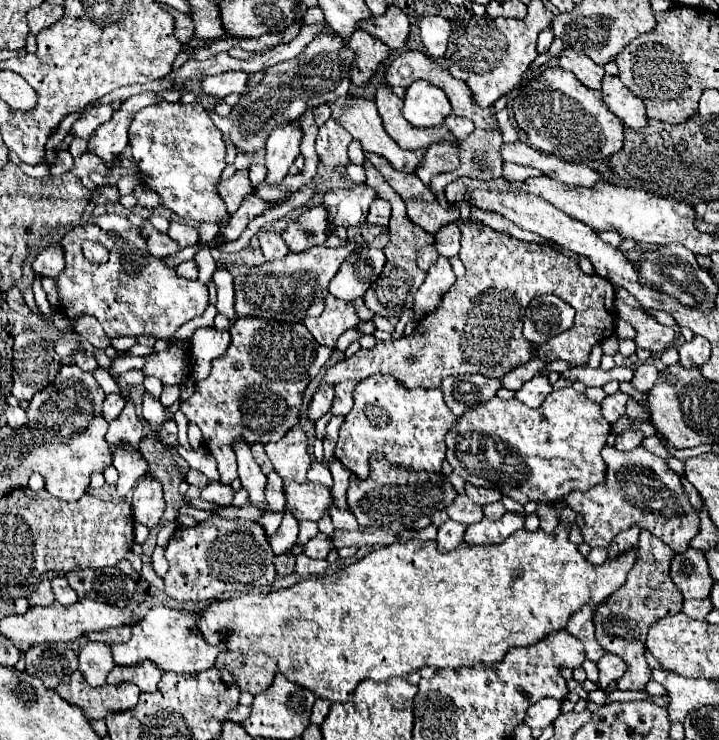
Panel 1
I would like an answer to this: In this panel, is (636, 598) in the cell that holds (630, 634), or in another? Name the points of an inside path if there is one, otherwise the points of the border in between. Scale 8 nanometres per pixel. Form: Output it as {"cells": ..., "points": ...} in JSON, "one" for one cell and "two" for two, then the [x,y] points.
{"cells":"one","points":[[630,613]]}

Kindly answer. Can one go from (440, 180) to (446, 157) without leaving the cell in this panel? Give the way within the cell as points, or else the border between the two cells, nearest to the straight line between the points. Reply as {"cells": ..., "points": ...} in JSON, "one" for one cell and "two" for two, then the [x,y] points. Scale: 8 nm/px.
{"cells":"two","points":[[428,188],[431,178],[434,175],[455,171],[456,169],[460,168],[460,165],[462,165],[461,140]]}

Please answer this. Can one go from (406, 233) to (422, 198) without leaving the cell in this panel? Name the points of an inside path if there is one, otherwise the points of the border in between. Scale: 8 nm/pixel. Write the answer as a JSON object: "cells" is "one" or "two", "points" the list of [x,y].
{"cells":"two","points":[[386,183],[392,189],[395,189],[396,193],[399,193],[400,197],[404,200],[406,213],[410,221],[422,227],[424,231],[434,235]]}

